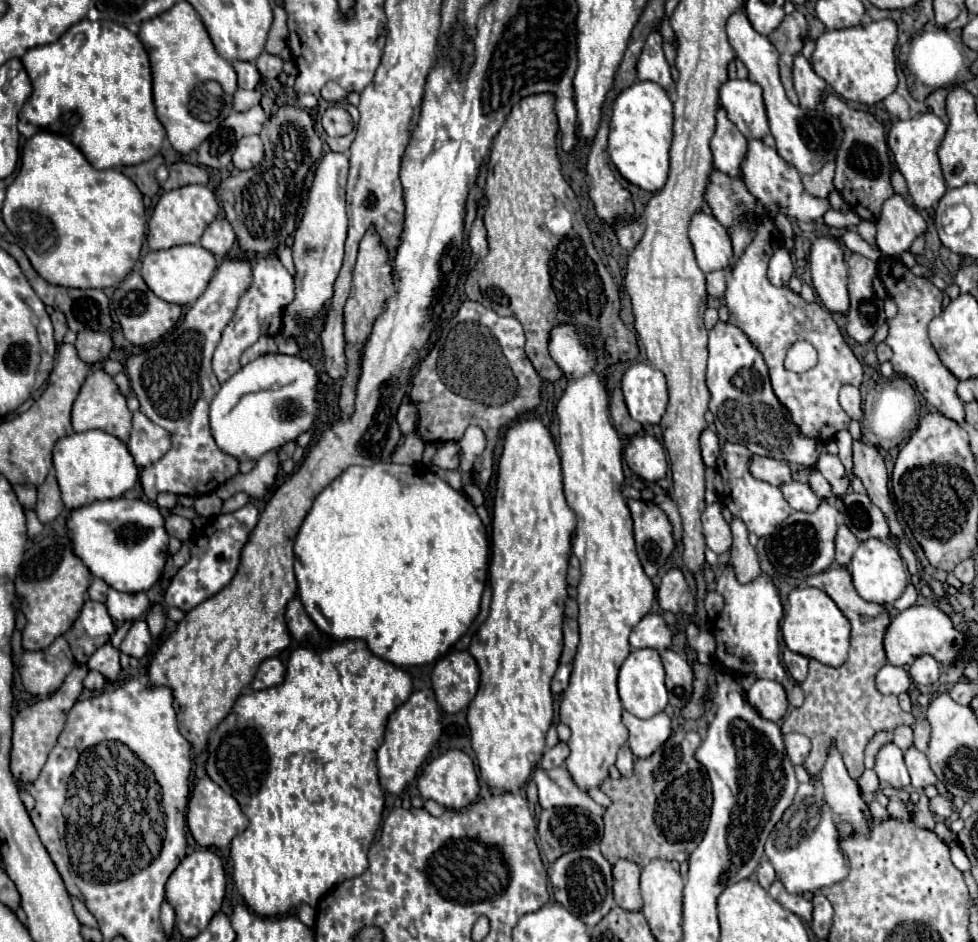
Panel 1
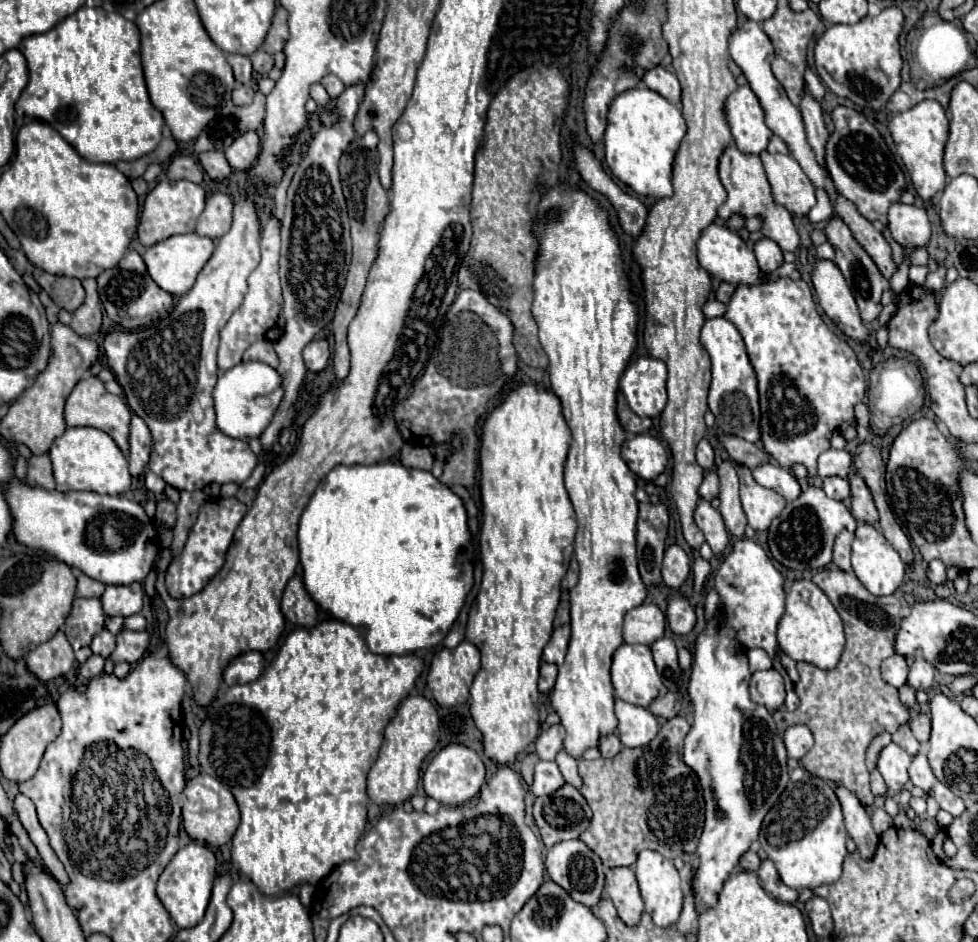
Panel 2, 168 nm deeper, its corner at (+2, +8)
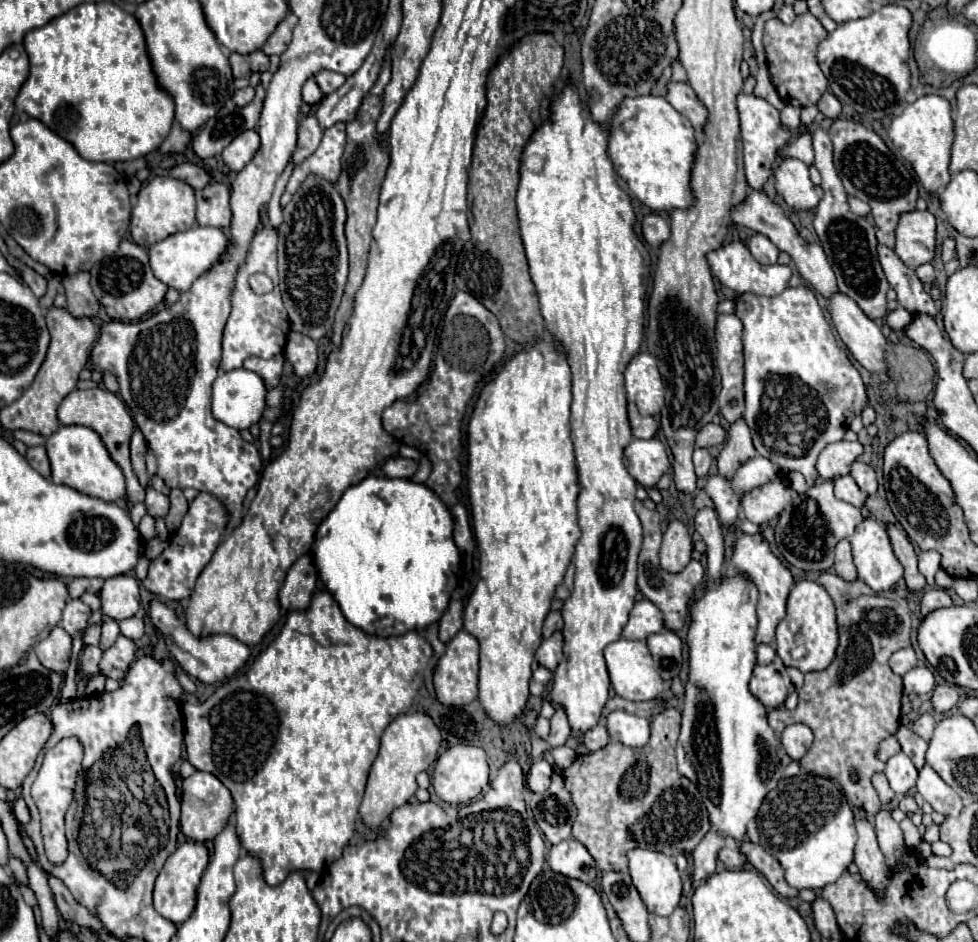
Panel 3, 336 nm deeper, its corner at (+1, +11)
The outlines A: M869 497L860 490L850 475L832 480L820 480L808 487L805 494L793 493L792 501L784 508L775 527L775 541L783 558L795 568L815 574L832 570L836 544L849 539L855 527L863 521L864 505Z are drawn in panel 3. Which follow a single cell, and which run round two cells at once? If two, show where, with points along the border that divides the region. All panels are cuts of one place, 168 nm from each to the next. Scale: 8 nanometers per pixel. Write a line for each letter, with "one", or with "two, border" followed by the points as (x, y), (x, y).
A: two, border (833, 481), (833, 493), (837, 497), (863, 510)

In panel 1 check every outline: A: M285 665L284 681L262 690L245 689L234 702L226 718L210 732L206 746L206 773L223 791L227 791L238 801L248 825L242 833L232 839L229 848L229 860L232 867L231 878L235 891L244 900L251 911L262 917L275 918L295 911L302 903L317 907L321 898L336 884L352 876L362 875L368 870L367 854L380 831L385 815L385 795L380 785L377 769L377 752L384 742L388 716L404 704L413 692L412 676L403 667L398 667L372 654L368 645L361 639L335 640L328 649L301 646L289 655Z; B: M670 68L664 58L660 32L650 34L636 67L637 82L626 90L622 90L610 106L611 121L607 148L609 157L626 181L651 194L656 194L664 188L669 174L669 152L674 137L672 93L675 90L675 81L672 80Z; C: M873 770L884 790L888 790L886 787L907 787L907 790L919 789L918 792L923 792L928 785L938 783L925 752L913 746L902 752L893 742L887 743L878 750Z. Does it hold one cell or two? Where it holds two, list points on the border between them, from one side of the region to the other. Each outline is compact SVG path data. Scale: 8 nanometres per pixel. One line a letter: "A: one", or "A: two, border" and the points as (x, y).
A: one
B: two, border (637, 80), (651, 80), (659, 84), (671, 95)
C: two, border (904, 752), (903, 761), (910, 777), (910, 788)

